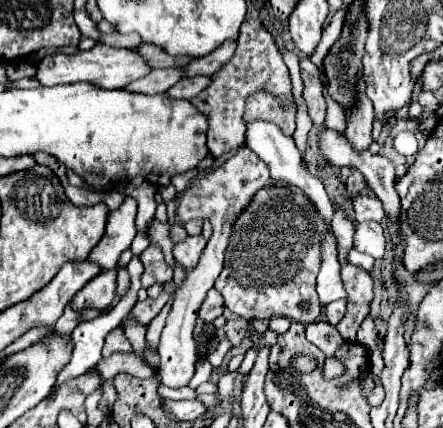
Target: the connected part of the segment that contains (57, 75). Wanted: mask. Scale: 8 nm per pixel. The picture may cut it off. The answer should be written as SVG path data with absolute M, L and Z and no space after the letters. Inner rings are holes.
M97 43L93 49L79 51L75 55L57 53L57 55L45 57L37 65L35 77L45 87L89 81L89 83L95 83L95 85L105 87L105 89L119 89L119 87L127 87L133 79L141 79L149 71L151 71L151 67L147 67L147 63L143 63L143 59L139 59L139 55L135 55L135 49L117 49L117 47L109 47L109 45Z

